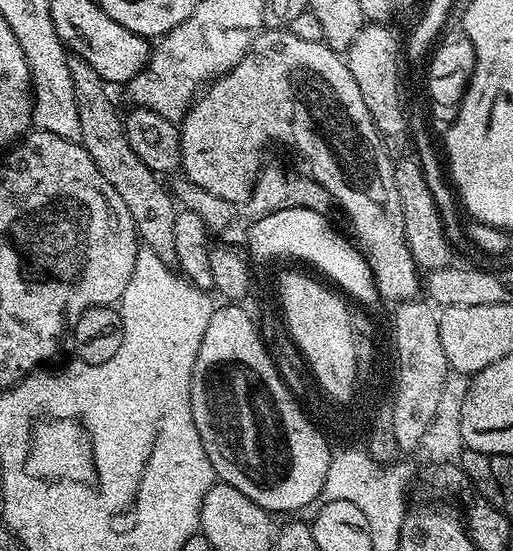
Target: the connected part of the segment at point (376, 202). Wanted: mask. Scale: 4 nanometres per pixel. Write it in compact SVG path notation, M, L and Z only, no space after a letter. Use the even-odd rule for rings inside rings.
M266 30L259 34L254 40L254 45L250 51L240 58L240 62L232 71L219 76L195 99L185 116L180 121L180 131L182 134L182 167L185 179L192 181L196 186L208 190L208 194L216 194L216 198L228 198L228 202L239 206L249 198L252 187L252 174L259 171L258 151L265 146L269 140L279 140L282 144L287 144L290 148L295 148L300 155L306 159L306 164L310 167L309 175L333 198L335 205L346 211L346 216L350 219L350 224L354 227L354 232L358 235L356 244L366 257L366 265L370 268L370 273L374 275L374 284L378 287L378 295L383 301L401 302L415 299L420 292L420 269L415 264L412 254L408 250L408 242L404 234L404 214L400 210L400 194L396 194L396 178L394 177L395 161L390 160L386 153L384 137L374 125L374 120L370 116L368 106L360 94L360 86L356 86L356 78L352 78L349 63L339 53L334 52L323 41L305 41L298 38L296 34L289 30Z

